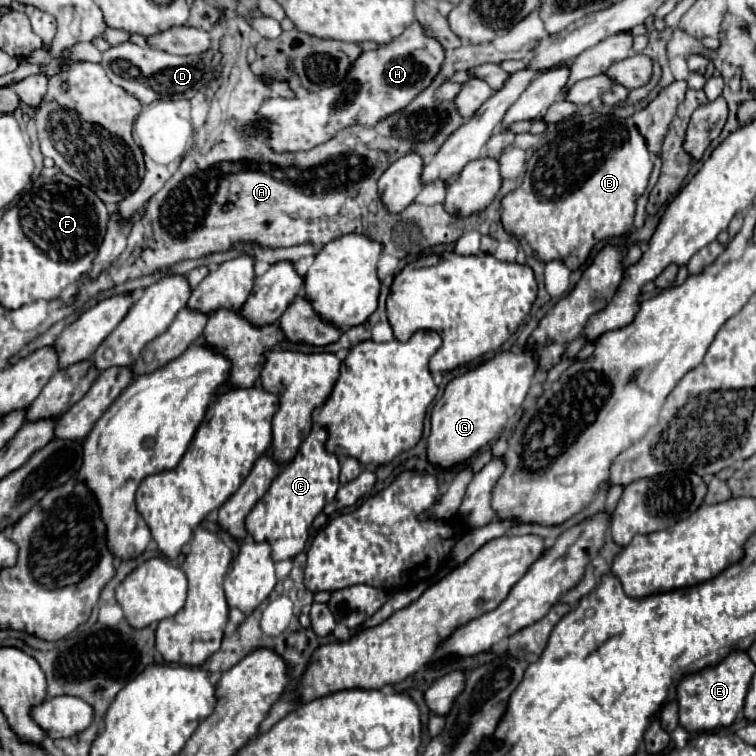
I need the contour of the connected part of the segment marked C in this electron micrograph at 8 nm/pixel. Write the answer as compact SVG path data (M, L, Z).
M313 426L311 434L301 442L295 458L283 464L271 488L265 492L261 502L255 504L245 520L247 532L255 538L255 542L271 544L271 558L275 562L295 558L305 548L311 522L317 514L321 514L325 504L333 500L339 488L339 460L335 454L325 450L325 440L327 430L321 426Z

